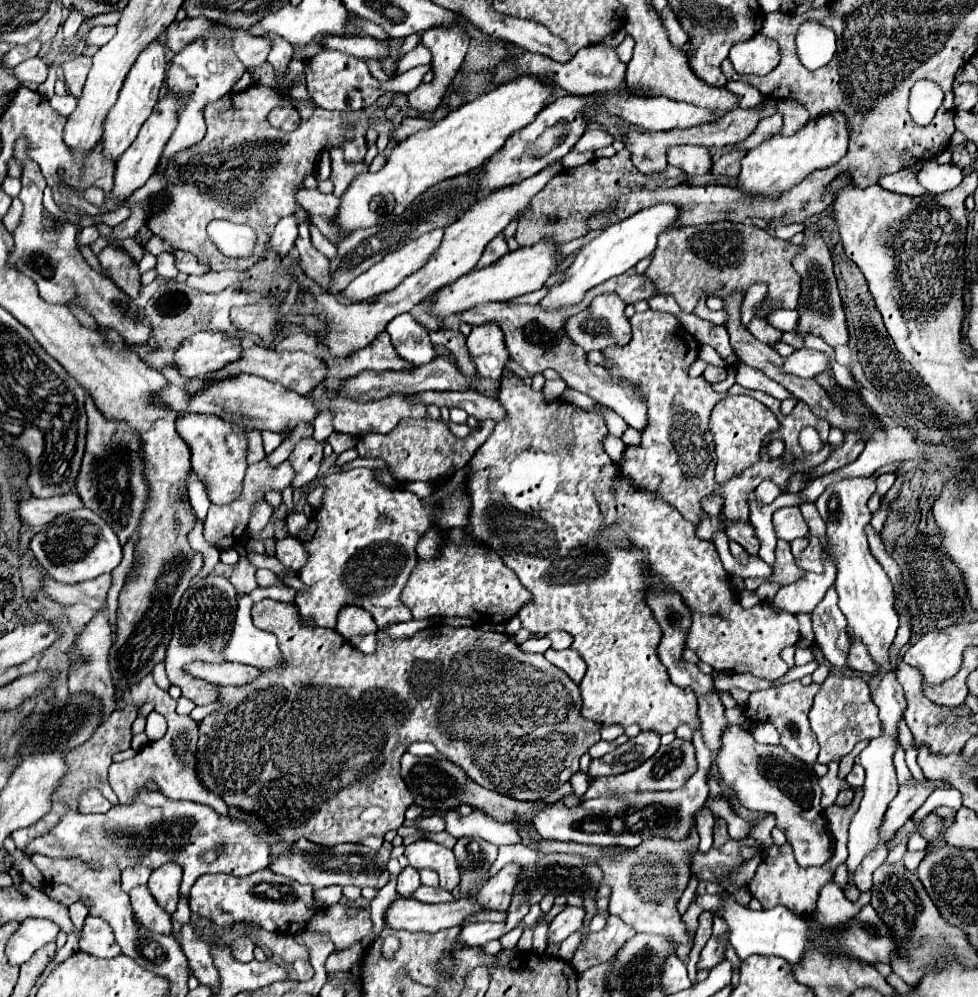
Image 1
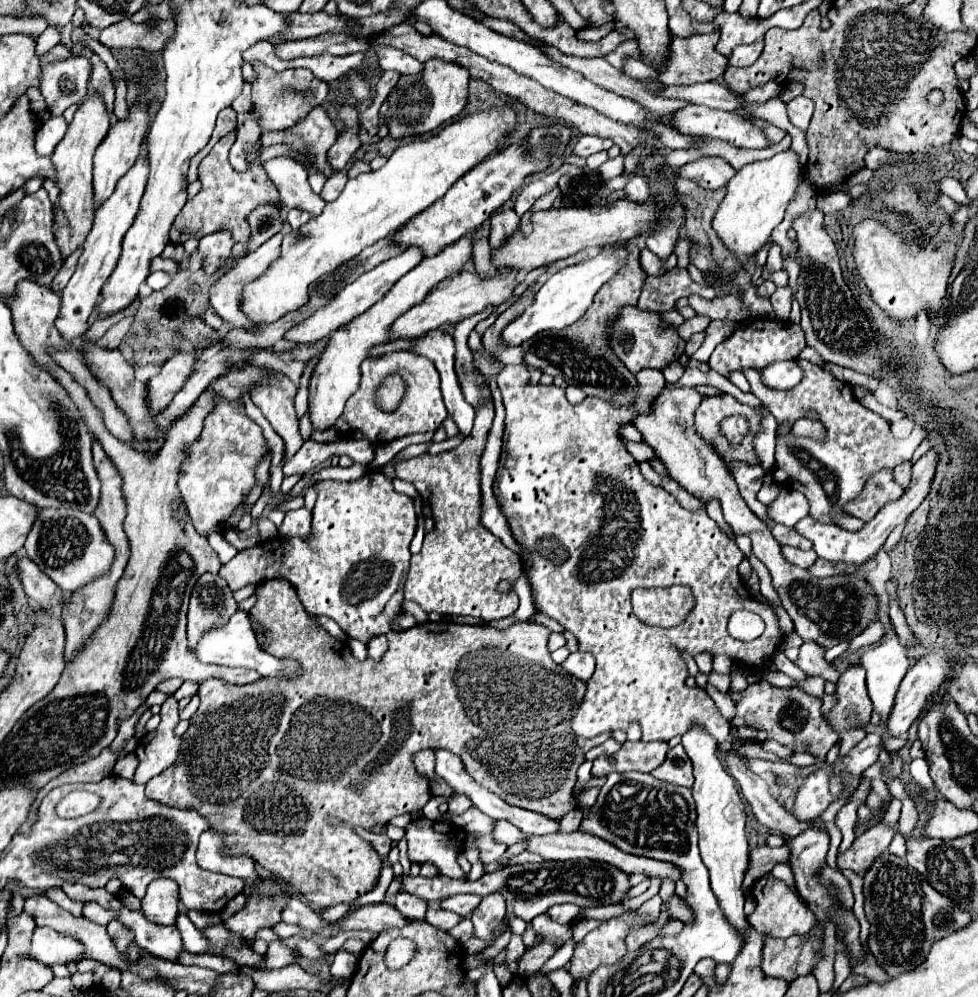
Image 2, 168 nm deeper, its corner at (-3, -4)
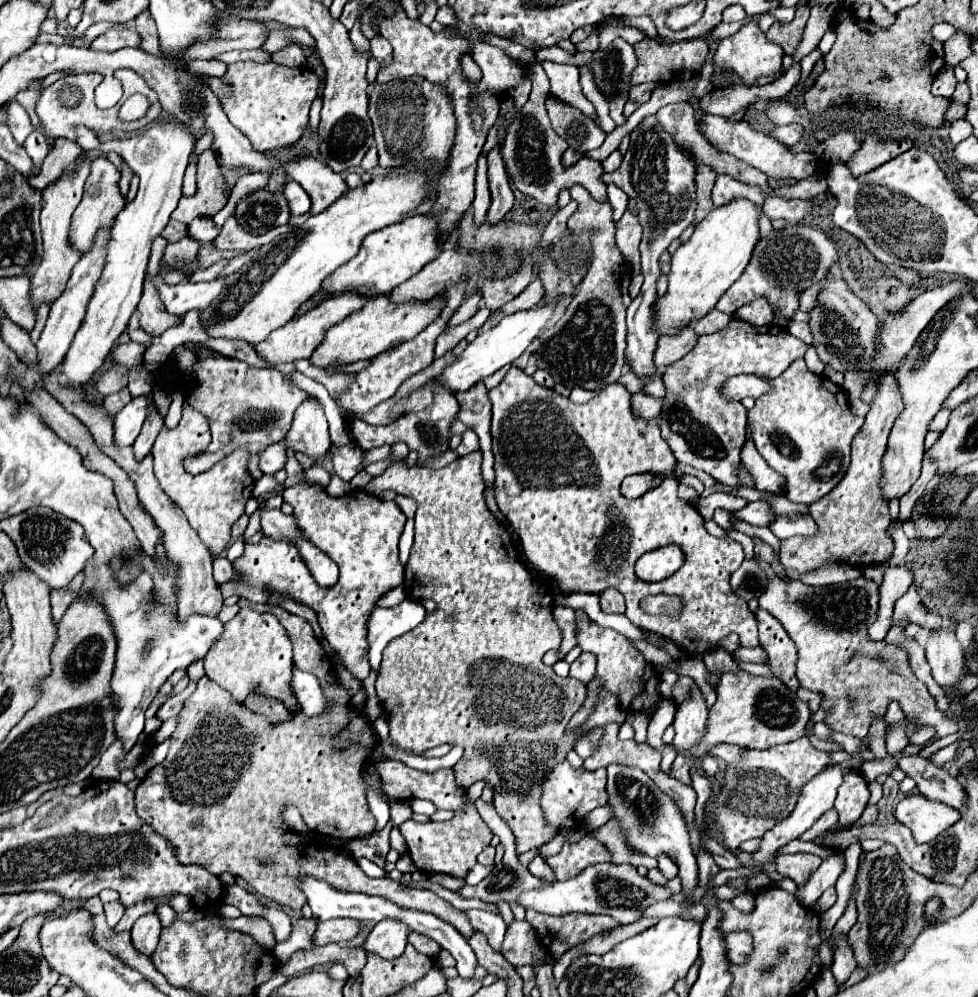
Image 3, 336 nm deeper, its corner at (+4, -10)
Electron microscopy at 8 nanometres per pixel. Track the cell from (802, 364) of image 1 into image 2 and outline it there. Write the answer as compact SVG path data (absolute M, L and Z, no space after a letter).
M778 361L762 369L762 383L770 389L790 389L802 381L802 367L796 361Z

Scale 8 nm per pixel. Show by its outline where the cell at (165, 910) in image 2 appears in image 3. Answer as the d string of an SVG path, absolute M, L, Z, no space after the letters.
M149 913L145 917L139 917L131 929L131 941L135 945L135 949L143 955L151 955L157 947L159 941L159 933L161 933L161 923L159 917L155 913Z

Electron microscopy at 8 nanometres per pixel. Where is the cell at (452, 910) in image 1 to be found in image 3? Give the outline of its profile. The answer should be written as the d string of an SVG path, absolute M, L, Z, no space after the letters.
M331 919L331 921L319 921L313 943L315 945L327 945L327 943L347 943L353 939L361 929L359 921L347 921L347 919Z

